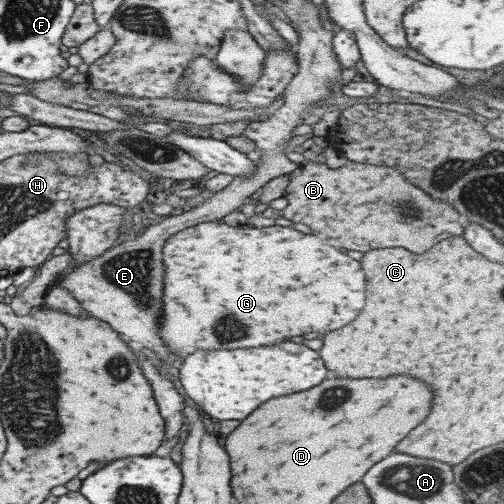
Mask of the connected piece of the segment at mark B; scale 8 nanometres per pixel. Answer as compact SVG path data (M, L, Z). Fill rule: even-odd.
M347 161L346 164L338 168L330 169L325 163L305 162L299 164L295 170L288 173L288 176L289 182L283 192L283 197L287 199L287 206L283 210L280 210L281 217L290 220L291 226L295 228L316 233L323 238L334 238L344 251L358 250L364 253L371 250L371 248L401 246L401 248L409 250L409 252L413 252L413 254L421 254L421 252L424 252L423 248L429 250L433 244L437 244L437 242L441 242L441 240L449 236L462 236L463 234L463 219L455 208L451 208L447 202L441 202L441 200L431 198L429 194L425 194L419 187L413 186L413 184L405 180L405 176L401 172L397 172L395 168L389 168L389 166L381 166L379 164L375 166L373 164L363 164L363 162Z

